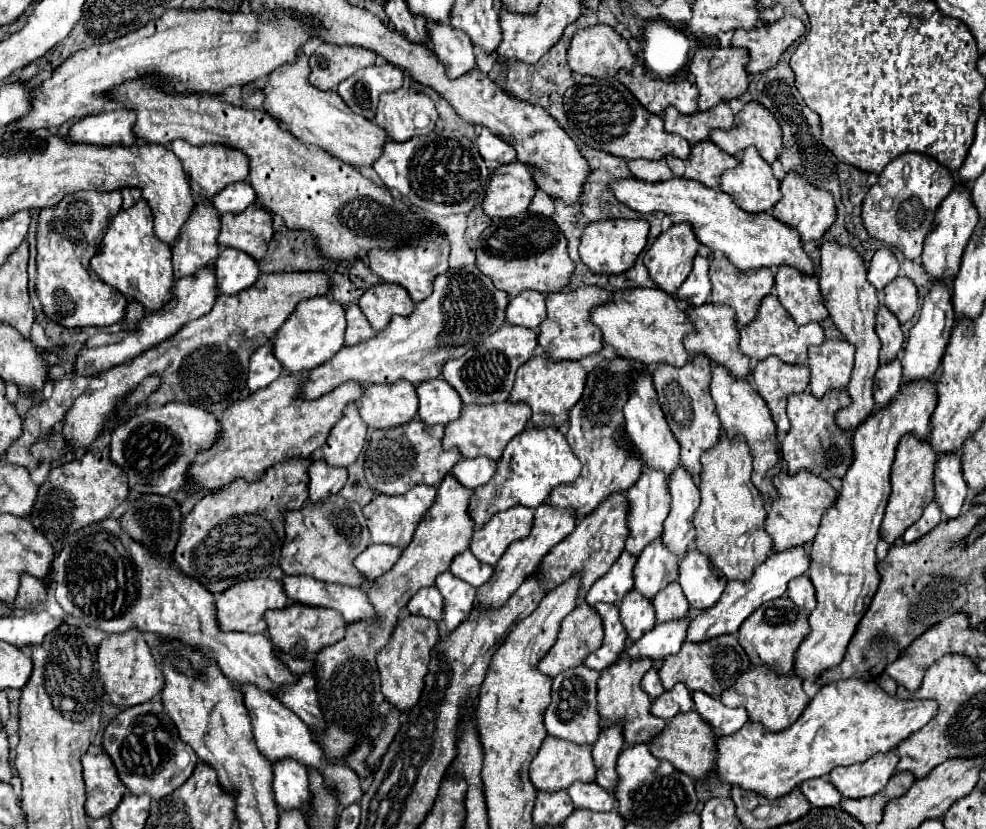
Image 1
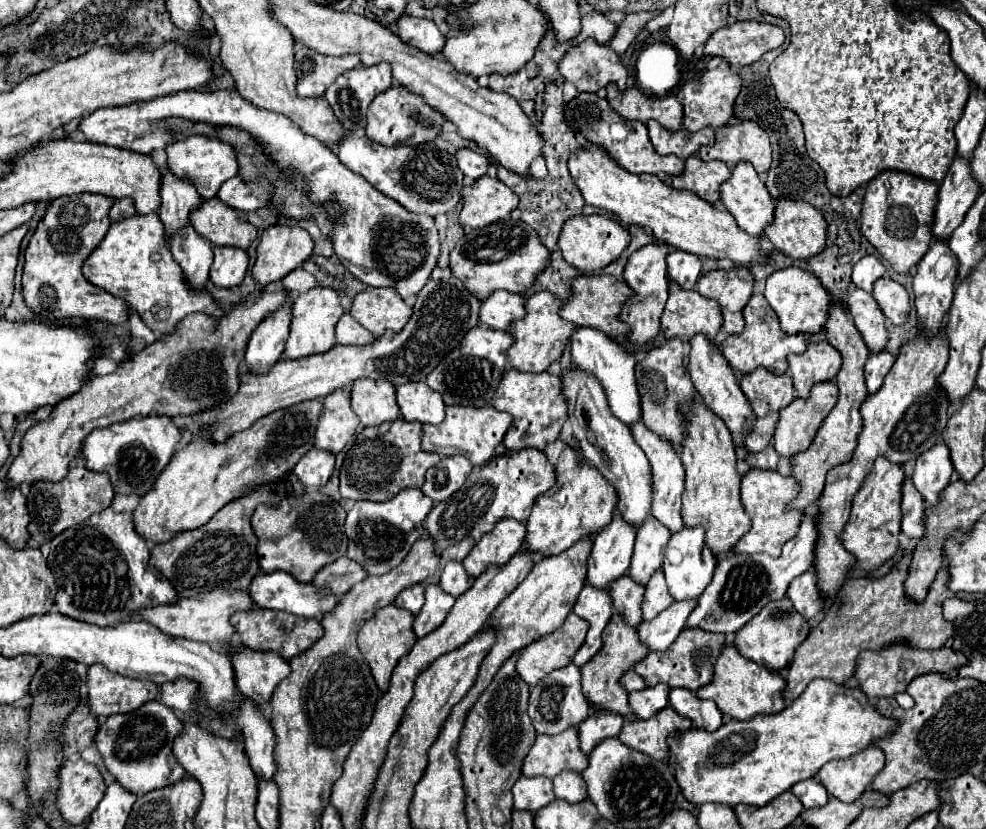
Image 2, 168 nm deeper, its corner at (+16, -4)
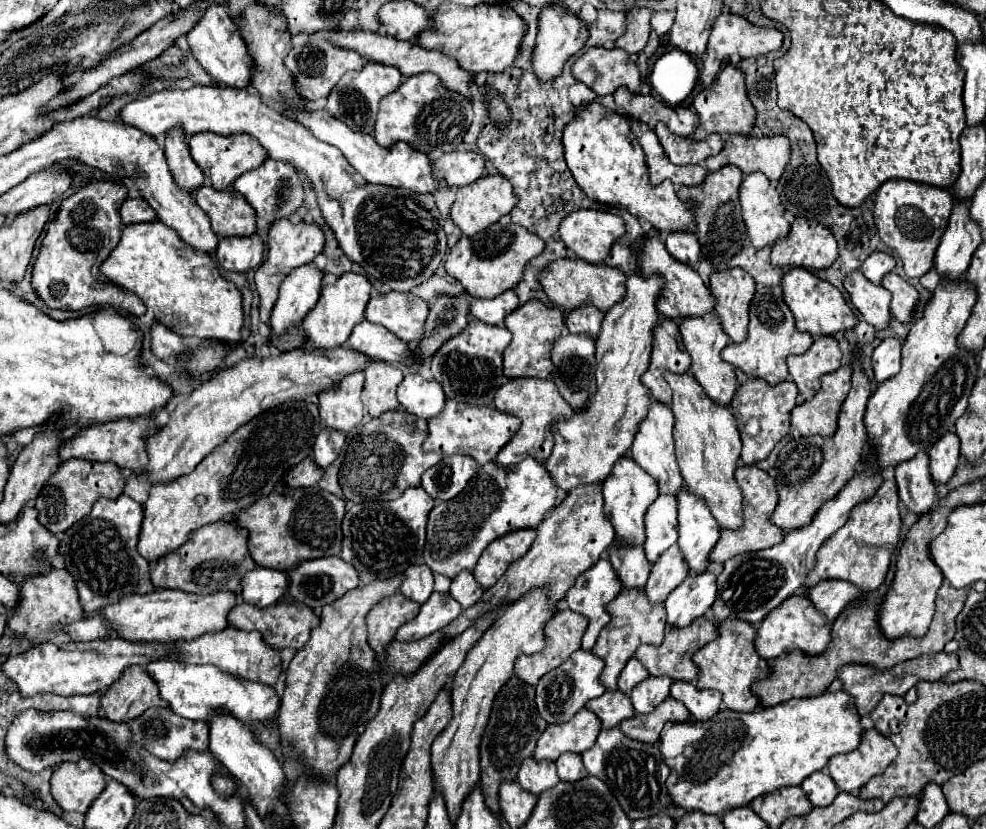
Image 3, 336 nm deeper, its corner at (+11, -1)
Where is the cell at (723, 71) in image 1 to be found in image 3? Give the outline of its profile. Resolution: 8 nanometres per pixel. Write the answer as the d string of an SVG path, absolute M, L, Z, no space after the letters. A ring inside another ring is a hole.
M725 66L717 80L709 88L701 88L693 96L693 108L699 116L699 126L693 132L695 140L703 140L707 134L749 134L755 124L755 110L745 92L745 74L735 66Z

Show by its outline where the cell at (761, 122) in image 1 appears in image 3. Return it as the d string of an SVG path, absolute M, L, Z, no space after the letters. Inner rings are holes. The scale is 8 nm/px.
M733 134L727 136L725 146L719 154L707 158L707 168L713 172L725 164L733 164L741 168L743 174L759 170L769 180L777 180L781 178L787 162L789 162L789 140L783 134L763 138Z

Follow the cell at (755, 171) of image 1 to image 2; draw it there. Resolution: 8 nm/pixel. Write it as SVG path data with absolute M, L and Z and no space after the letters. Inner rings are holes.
M740 161L732 169L732 177L720 189L720 197L748 235L760 237L774 221L774 201L758 173L746 161Z

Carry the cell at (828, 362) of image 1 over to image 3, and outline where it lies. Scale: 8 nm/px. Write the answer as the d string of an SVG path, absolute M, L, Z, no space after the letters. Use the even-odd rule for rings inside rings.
M819 336L807 352L787 358L791 380L797 384L805 400L817 394L821 376L835 372L841 366L841 358L843 352L839 350L837 340L831 336Z

